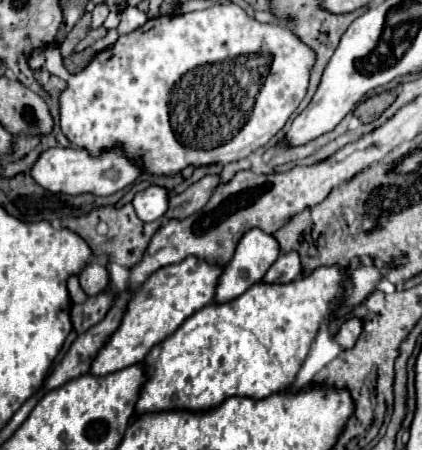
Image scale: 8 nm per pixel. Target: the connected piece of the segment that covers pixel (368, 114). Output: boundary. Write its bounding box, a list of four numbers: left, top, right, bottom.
[354,89,396,123]

